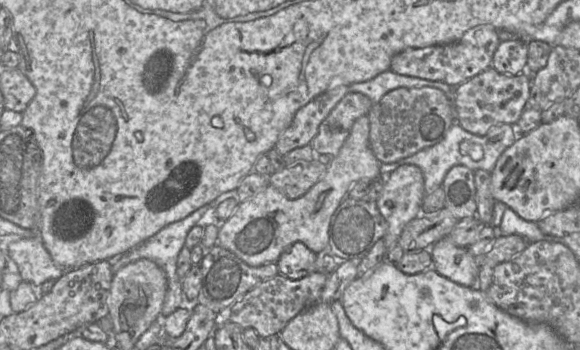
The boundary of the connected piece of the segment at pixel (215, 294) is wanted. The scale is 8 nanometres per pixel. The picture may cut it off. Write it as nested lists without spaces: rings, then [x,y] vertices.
[[[215,244],[206,250],[200,263],[202,286],[195,302],[225,316],[230,306],[256,285],[279,274],[276,262],[261,266],[249,266],[233,252]]]

